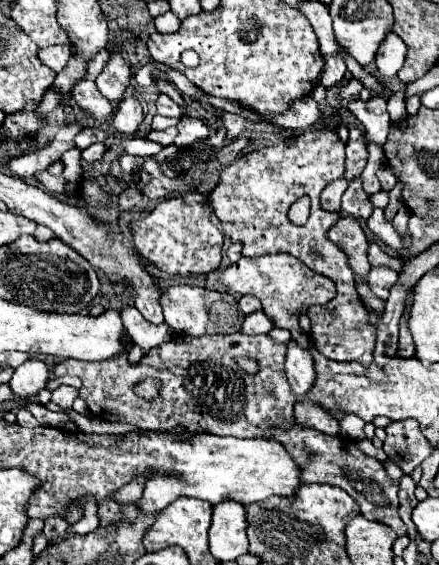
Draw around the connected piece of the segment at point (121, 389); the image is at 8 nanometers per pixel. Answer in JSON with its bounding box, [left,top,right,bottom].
[50,334,406,536]

